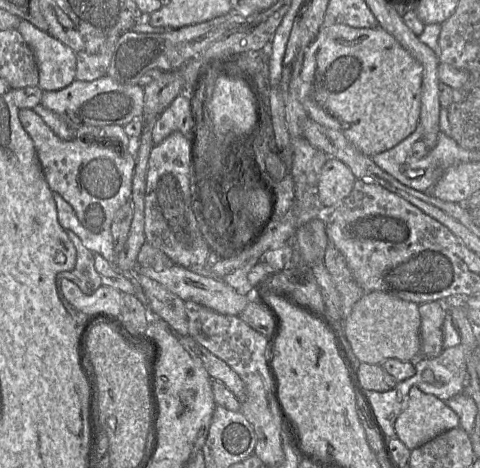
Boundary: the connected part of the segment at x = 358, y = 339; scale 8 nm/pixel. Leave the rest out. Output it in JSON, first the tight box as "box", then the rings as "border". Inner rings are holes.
{"box":[344,292,421,365],"border":[[[366,292],[347,316],[344,336],[361,363],[382,365],[389,358],[414,361],[420,356],[421,348],[419,305],[387,292]]]}

